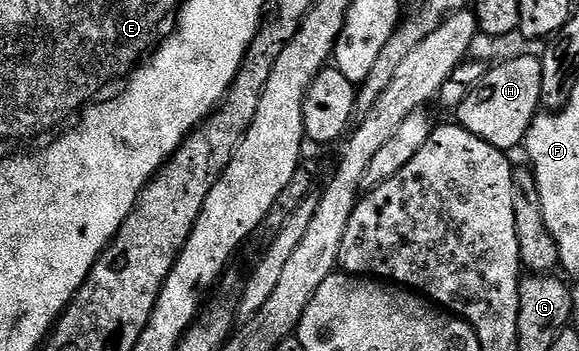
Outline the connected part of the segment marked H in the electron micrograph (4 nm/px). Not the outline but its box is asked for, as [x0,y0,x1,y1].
[455,56,543,150]

